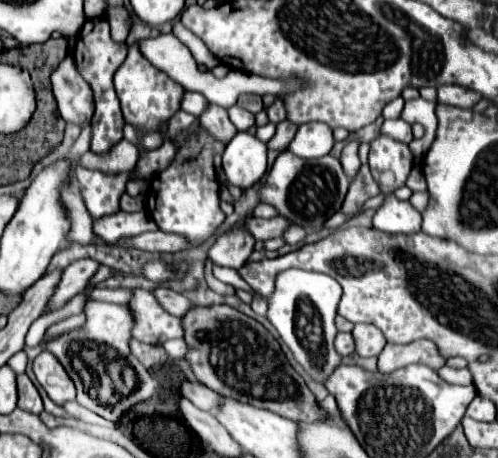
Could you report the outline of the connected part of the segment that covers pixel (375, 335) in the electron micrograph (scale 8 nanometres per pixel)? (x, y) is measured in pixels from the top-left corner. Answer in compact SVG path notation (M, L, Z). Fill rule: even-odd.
M356 323L354 325L354 339L356 339L356 353L360 357L380 355L382 351L382 331L370 323Z

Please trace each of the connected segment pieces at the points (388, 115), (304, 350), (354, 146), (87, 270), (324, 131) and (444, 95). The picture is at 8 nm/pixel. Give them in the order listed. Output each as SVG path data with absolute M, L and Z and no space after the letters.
M398 97L398 99L390 101L390 103L384 107L382 117L384 117L384 119L394 119L394 117L400 117L402 107L404 107L404 99L402 99L402 97Z
M288 269L276 277L276 291L268 297L268 321L276 327L298 365L322 385L342 363L342 355L334 349L334 337L338 333L334 327L334 317L340 295L342 287L330 275Z
M352 139L346 143L344 151L342 151L342 157L340 157L340 163L346 171L346 175L352 179L352 175L358 171L358 165L360 165L360 159L358 159L358 147L360 147L360 141L358 139Z
M78 259L78 261L70 263L64 269L64 275L56 287L56 293L52 295L52 299L44 311L54 311L54 309L62 307L68 299L78 295L88 285L88 281L94 277L98 267L100 267L100 263L94 259Z
M310 121L298 127L298 133L292 139L288 149L302 159L314 159L314 157L322 157L330 153L332 145L334 145L332 129L326 127L326 123Z
M440 85L438 87L438 103L472 109L480 99L482 97L478 95L478 91L470 91L468 87L458 87L458 85Z

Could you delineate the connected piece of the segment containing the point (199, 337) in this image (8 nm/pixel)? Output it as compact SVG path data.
M194 305L180 321L188 345L184 359L202 385L224 397L268 409L296 423L324 417L304 379L286 361L278 341L256 319L230 305Z

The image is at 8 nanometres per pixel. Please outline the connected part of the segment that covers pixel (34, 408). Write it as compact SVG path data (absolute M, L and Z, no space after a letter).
M26 373L18 375L18 407L28 413L42 413L42 399Z

